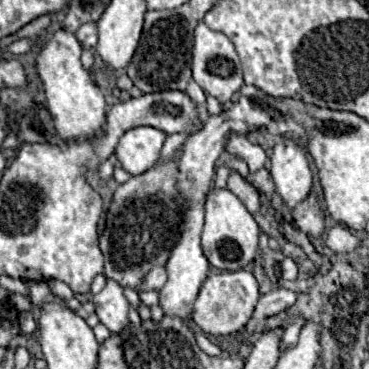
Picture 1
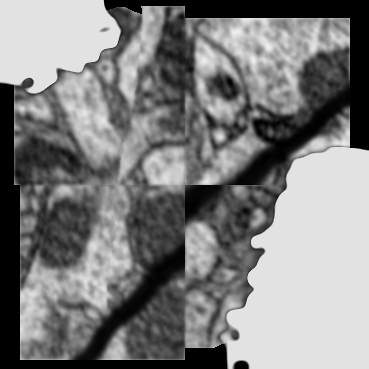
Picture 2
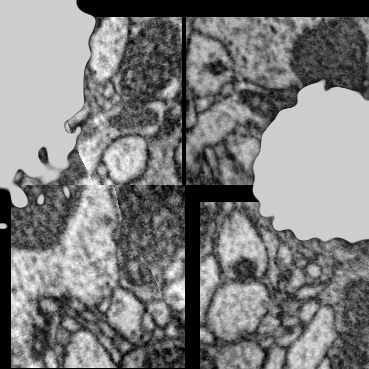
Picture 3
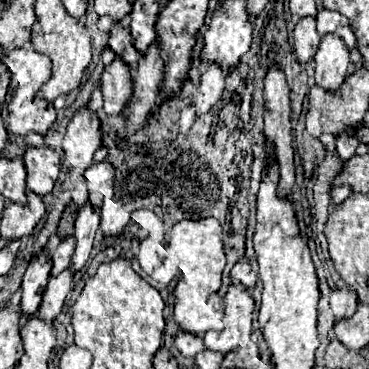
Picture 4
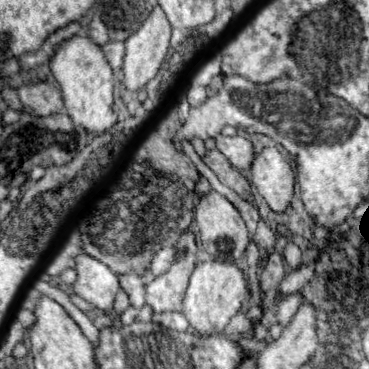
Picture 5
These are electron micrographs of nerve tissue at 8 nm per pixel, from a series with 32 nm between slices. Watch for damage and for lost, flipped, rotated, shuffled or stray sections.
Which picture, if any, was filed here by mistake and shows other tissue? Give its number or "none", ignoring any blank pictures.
4

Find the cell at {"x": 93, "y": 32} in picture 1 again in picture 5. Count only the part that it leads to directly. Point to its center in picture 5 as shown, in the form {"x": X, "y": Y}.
{"x": 114, "y": 51}

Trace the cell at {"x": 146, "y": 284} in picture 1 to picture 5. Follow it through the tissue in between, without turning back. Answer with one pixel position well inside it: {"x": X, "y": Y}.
{"x": 163, "y": 263}

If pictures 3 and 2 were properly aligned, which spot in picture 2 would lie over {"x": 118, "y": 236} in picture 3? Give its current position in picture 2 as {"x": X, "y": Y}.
{"x": 130, "y": 219}

